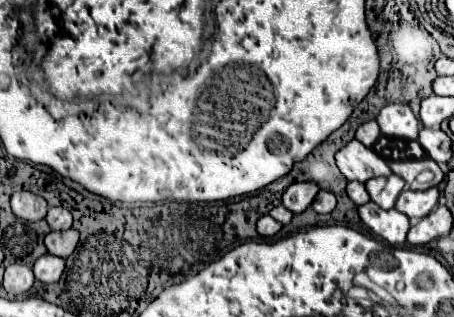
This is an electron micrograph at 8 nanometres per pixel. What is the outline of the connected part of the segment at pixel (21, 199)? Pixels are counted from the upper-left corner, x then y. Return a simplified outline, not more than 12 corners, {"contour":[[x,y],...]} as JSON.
{"contour":[[22,190],[12,194],[12,212],[28,222],[42,220],[48,204]]}

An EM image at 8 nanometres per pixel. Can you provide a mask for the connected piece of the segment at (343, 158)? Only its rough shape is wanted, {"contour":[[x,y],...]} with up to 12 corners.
{"contour":[[356,138],[336,152],[346,180],[390,176],[390,166]]}

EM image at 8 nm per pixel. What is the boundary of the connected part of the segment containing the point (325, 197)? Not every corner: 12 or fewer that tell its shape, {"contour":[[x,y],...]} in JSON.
{"contour":[[320,190],[312,202],[318,214],[336,208],[336,196]]}

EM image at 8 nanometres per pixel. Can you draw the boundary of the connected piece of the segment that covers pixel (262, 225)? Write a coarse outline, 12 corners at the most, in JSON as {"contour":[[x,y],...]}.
{"contour":[[272,216],[258,220],[258,234],[274,236],[282,224]]}

